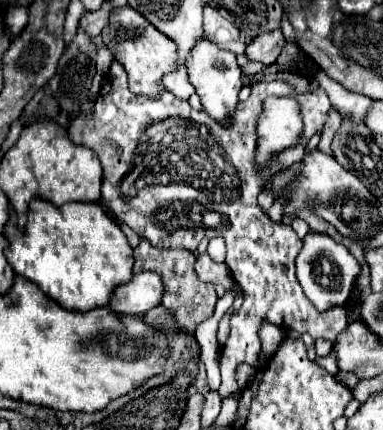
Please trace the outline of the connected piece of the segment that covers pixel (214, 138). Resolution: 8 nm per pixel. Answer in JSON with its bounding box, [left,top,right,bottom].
[69,63,347,399]

